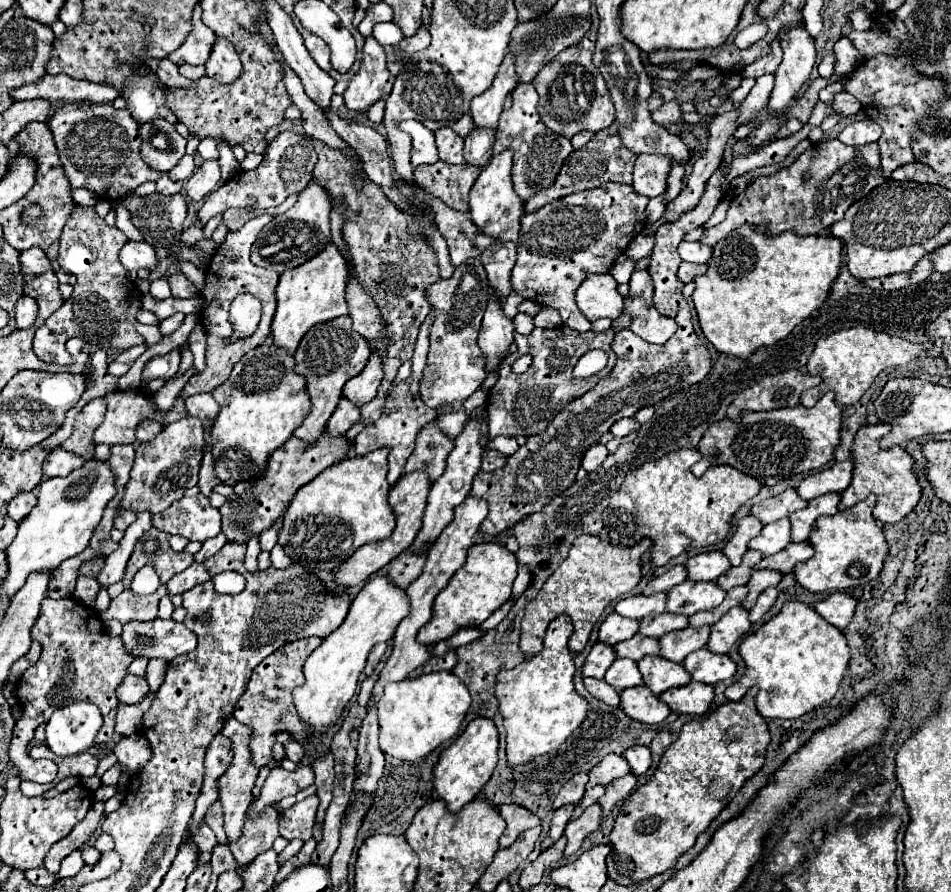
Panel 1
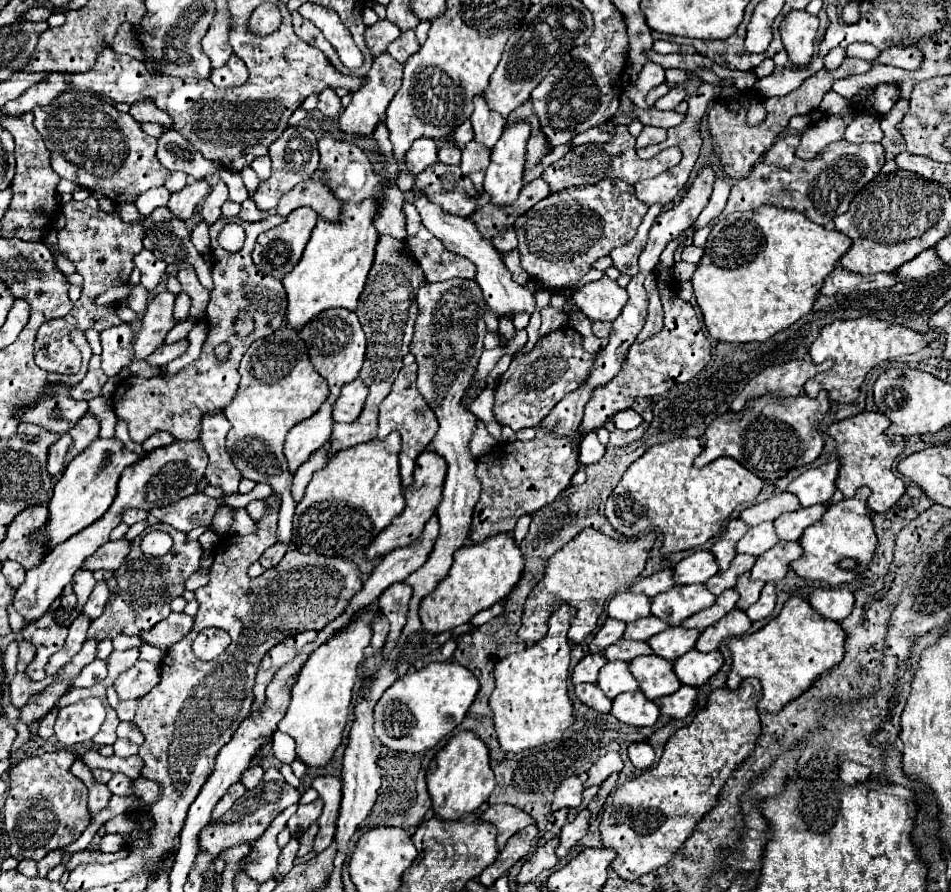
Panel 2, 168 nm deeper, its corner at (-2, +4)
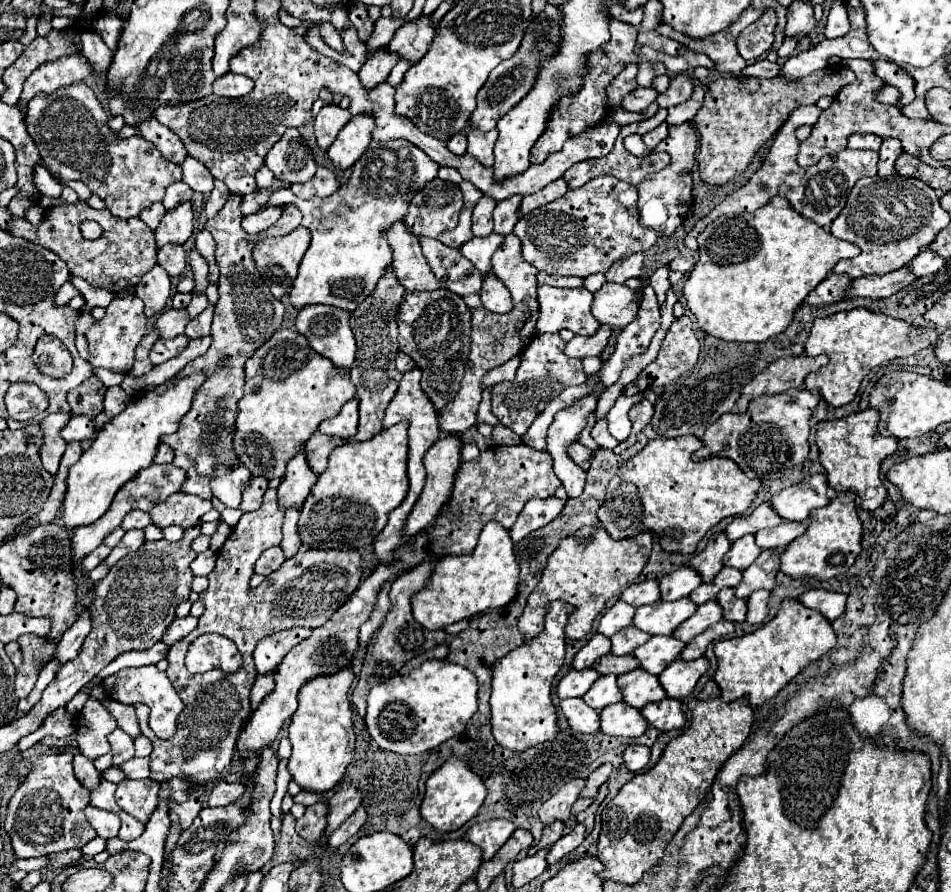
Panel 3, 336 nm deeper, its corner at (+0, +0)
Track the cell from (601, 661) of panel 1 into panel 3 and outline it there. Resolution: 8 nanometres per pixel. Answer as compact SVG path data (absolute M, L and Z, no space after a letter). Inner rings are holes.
M584 668L584 670L570 670L560 682L558 682L558 688L556 688L556 694L560 700L564 698L580 698L584 696L590 686L594 684L594 680L598 678L600 674L596 674L594 668Z

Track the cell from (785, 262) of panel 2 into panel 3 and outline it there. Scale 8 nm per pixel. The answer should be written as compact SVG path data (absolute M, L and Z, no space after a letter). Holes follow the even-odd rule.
M772 198L770 204L750 214L716 218L700 232L698 246L700 256L684 284L684 298L700 330L722 340L758 344L788 328L796 308L814 290L814 286L818 286L818 282L828 276L838 260L860 254L856 244L838 240L816 222L796 214L786 198Z

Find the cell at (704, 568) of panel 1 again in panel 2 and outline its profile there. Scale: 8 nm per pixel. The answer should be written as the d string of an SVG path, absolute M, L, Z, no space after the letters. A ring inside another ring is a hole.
M700 550L680 560L674 568L676 584L704 584L718 572L718 562L714 562L714 554L708 550Z

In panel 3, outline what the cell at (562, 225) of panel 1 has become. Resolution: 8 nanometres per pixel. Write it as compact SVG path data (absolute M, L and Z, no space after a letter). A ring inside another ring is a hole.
M598 176L592 182L584 184L582 188L568 190L562 198L518 220L518 224L514 226L514 234L522 242L522 256L526 262L530 262L532 266L548 274L586 278L596 272L606 272L620 258L626 258L628 254L636 254L636 252L646 252L658 240L658 232L646 230L640 226L636 202L638 202L636 186L630 186L628 182L612 178L612 176Z

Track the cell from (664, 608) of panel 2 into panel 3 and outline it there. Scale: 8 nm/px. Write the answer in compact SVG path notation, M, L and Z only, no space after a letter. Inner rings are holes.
M680 598L676 602L654 602L636 608L632 624L646 634L672 634L684 620L696 612L696 604L690 598Z

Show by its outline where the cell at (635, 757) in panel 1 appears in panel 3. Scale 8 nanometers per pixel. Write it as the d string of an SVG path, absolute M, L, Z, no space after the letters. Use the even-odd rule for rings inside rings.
M628 746L622 754L624 764L630 772L640 772L650 762L650 748L648 746Z

